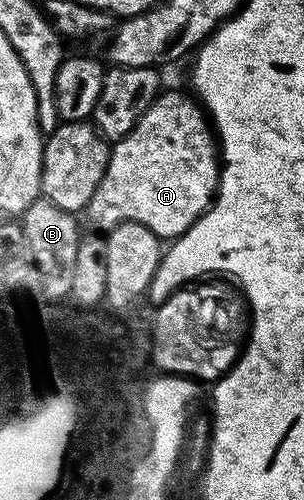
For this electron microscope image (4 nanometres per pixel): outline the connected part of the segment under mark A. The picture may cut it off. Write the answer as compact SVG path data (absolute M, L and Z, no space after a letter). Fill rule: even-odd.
M166 91L156 95L135 128L110 148L105 177L85 208L96 232L112 231L122 223L140 223L160 240L174 241L214 200L221 156L208 116L190 94Z

